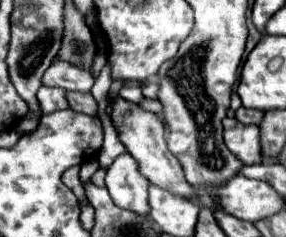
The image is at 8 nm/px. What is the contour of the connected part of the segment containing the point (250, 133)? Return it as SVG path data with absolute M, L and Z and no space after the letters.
M226 117L222 121L224 125L224 143L226 147L244 163L244 165L254 165L262 161L260 155L260 145L258 145L258 135L260 129L258 125L242 125L240 121Z

